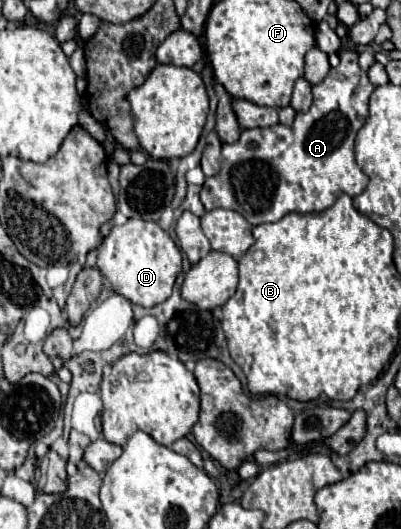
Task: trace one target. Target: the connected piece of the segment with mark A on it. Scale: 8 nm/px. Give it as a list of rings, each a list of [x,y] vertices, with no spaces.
[[[342,51],[340,53],[340,65],[336,69],[330,69],[330,73],[326,75],[326,79],[318,85],[312,87],[312,95],[314,95],[314,101],[312,101],[312,107],[306,111],[306,113],[298,113],[294,123],[292,125],[274,125],[274,127],[266,127],[266,129],[244,129],[238,143],[232,143],[232,145],[222,145],[222,169],[218,175],[214,177],[206,177],[204,181],[204,187],[202,187],[202,193],[200,193],[200,199],[204,203],[204,207],[210,211],[210,209],[232,209],[232,211],[238,211],[250,225],[260,225],[260,223],[274,223],[278,219],[282,219],[284,215],[288,213],[318,213],[318,211],[324,211],[328,207],[334,205],[334,201],[340,197],[340,195],[350,195],[350,197],[356,197],[360,195],[364,189],[366,189],[366,175],[362,173],[362,169],[356,165],[356,159],[354,159],[354,139],[356,139],[356,133],[358,129],[366,123],[368,119],[368,99],[374,91],[374,85],[368,81],[368,75],[366,71],[360,69],[358,65],[358,53],[356,51]]]

